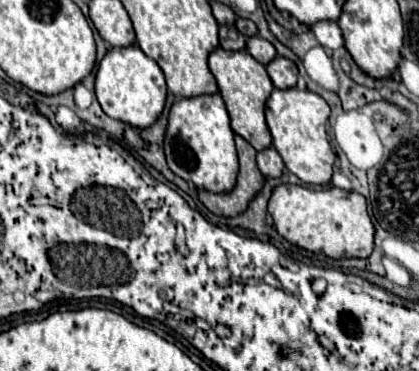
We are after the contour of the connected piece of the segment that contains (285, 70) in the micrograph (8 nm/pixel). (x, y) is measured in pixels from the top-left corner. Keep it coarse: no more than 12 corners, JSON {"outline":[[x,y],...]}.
{"outline":[[275,57],[267,73],[277,89],[297,85],[299,69],[285,57]]}

